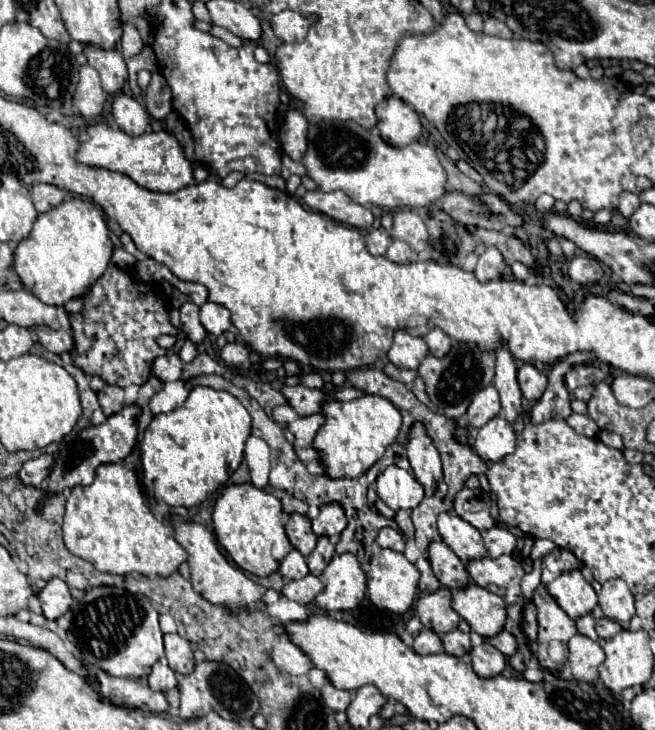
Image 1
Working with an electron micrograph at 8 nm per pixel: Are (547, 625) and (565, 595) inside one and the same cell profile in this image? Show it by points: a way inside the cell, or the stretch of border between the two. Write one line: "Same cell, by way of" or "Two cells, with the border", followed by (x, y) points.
Two cells, with the border (547, 585), (549, 595), (552, 595), (553, 599), (556, 599), (556, 602), (560, 605), (560, 608), (575, 621)

